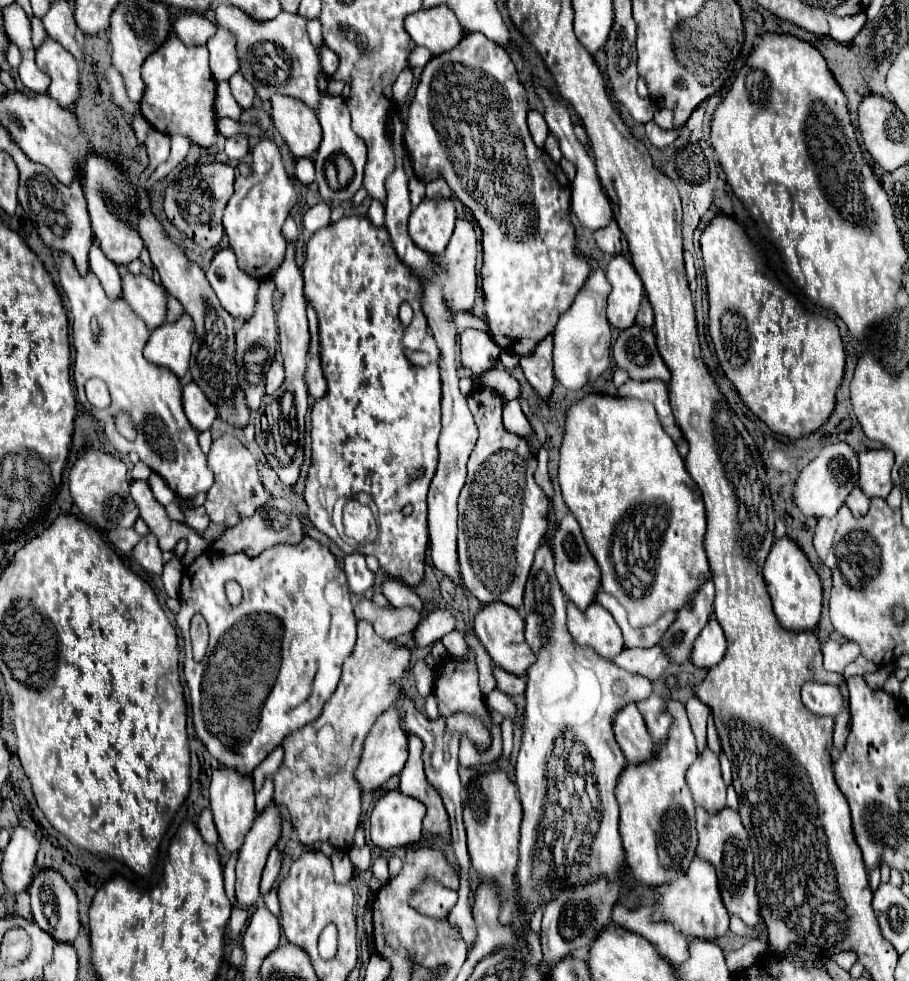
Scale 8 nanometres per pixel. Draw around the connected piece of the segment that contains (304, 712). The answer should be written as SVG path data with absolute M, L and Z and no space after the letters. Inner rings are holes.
M305 536L295 546L275 546L257 558L249 558L243 552L227 556L207 552L199 556L191 568L185 568L179 600L181 610L177 614L177 626L181 630L185 652L183 674L191 692L197 736L221 766L251 774L251 770L281 746L293 730L299 730L305 722L311 722L321 714L325 702L337 688L343 662L353 654L357 622L345 574L329 548ZM227 580L237 580L243 588L243 602L239 606L229 606L225 598L223 588ZM195 614L203 614L209 624L209 646L201 660L193 658L189 638L189 622Z

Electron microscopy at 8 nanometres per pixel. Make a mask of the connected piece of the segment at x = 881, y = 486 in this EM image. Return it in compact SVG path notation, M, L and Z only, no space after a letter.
M887 448L859 452L859 466L861 466L859 488L869 498L885 500L893 488L893 480L891 480L893 452Z

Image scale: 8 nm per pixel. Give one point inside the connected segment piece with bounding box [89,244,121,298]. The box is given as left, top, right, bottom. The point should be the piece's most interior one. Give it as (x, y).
(105, 270)

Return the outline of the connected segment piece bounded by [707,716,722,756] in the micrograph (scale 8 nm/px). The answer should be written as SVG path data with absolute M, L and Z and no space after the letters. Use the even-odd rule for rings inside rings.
M709 716L709 726L707 726L707 746L719 756L722 749L721 744L719 744L717 730L715 730L715 724L713 724L713 716Z

